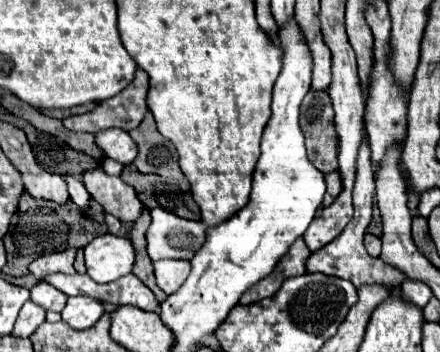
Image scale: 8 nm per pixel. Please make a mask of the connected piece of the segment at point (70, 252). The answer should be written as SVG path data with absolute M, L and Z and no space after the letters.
M66 249L66 251L60 251L60 253L48 253L48 255L42 255L38 257L36 261L30 263L30 273L42 281L46 275L52 275L52 273L76 273L72 263L74 263L74 255L76 255L76 249Z

